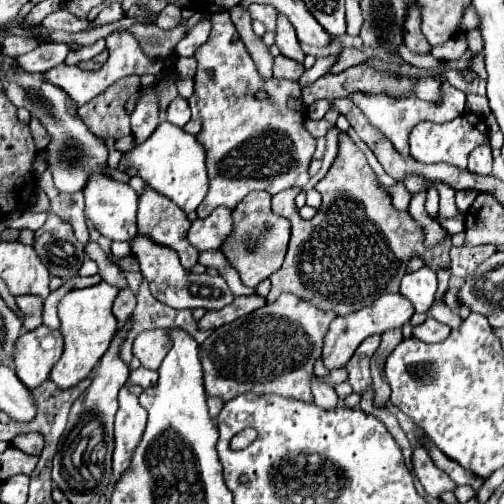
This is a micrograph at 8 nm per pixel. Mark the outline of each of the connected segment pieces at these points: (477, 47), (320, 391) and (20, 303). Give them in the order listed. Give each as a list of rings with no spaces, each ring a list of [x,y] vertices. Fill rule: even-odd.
[[[477,29],[467,33],[467,43],[469,43],[469,51],[473,55],[479,55],[483,51],[483,41],[481,41],[481,33],[477,33]]]
[[[321,381],[313,383],[313,395],[315,395],[315,405],[321,409],[335,409],[339,405],[335,389],[331,389],[329,385],[325,385]]]
[[[33,295],[17,297],[17,307],[23,313],[25,331],[33,331],[41,325],[41,305],[43,305],[43,299],[39,297],[33,297]]]

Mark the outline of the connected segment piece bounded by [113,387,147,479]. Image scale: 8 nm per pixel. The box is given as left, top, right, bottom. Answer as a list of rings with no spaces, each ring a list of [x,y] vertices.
[[[123,387],[119,391],[119,411],[115,417],[115,453],[113,453],[113,477],[117,479],[131,461],[133,449],[145,429],[147,413],[139,405],[139,399]]]

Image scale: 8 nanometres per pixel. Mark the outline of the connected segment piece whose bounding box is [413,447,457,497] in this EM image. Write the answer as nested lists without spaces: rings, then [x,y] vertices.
[[[419,447],[413,451],[413,467],[415,467],[415,473],[417,473],[421,485],[425,487],[427,495],[441,497],[443,493],[457,489],[455,481],[433,463],[433,459],[429,457],[425,447]]]

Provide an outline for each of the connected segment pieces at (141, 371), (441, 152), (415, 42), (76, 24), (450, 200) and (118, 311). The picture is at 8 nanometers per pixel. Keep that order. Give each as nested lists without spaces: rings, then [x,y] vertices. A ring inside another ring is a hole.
[[[139,367],[139,369],[131,371],[131,375],[129,375],[129,383],[133,383],[133,385],[141,385],[141,387],[151,387],[151,385],[157,383],[157,371]]]
[[[465,113],[443,125],[429,121],[419,123],[409,135],[409,145],[411,145],[411,157],[419,163],[449,163],[459,169],[467,169],[469,153],[487,139],[489,139],[489,131],[485,121],[473,113]]]
[[[417,5],[413,9],[409,9],[409,21],[405,21],[405,45],[407,49],[411,49],[413,53],[429,53],[431,47],[425,47],[425,37],[419,29],[421,19],[417,13]]]
[[[61,9],[51,13],[49,17],[43,19],[43,29],[47,31],[67,31],[67,33],[79,33],[79,31],[87,31],[89,29],[89,21],[87,19],[79,19],[75,15],[71,15],[69,11]]]
[[[435,183],[434,187],[439,191],[439,216],[442,218],[463,217],[463,211],[459,211],[455,204],[456,190],[451,189],[451,187],[445,185],[445,183]]]
[[[125,287],[117,293],[115,303],[113,303],[113,315],[119,321],[119,325],[123,325],[129,319],[133,309],[135,309],[135,295],[131,293],[129,287]]]

